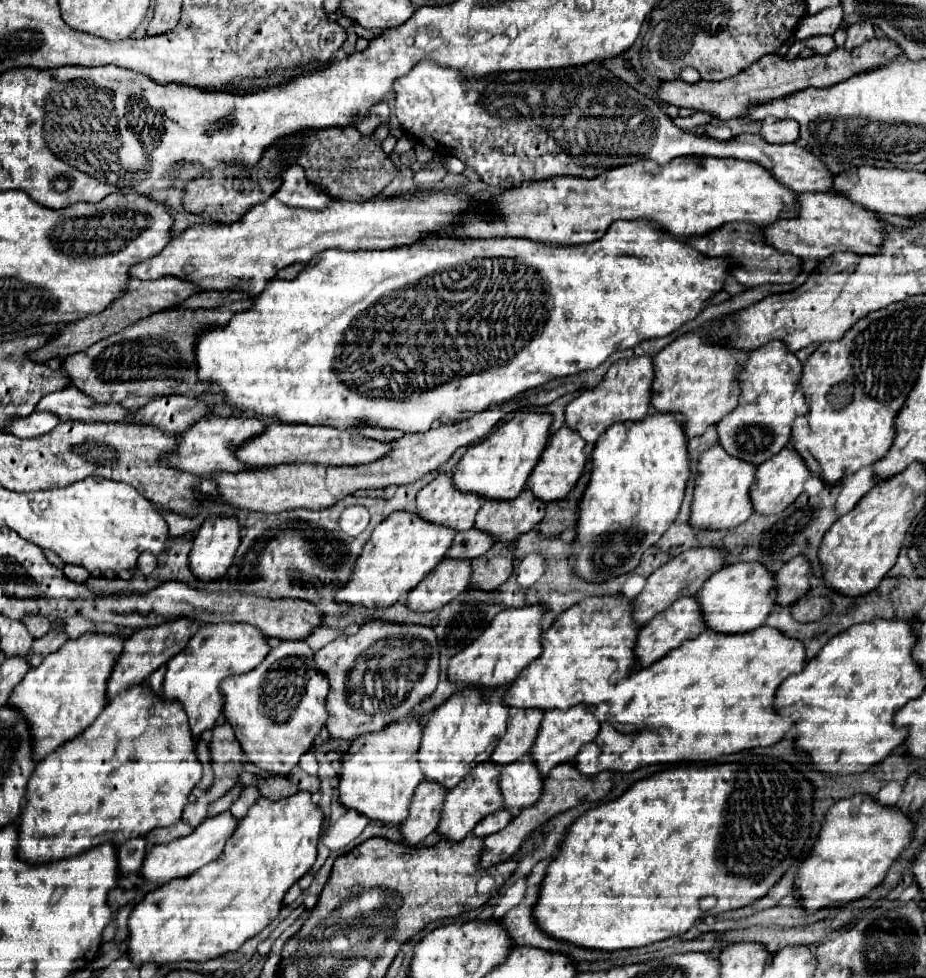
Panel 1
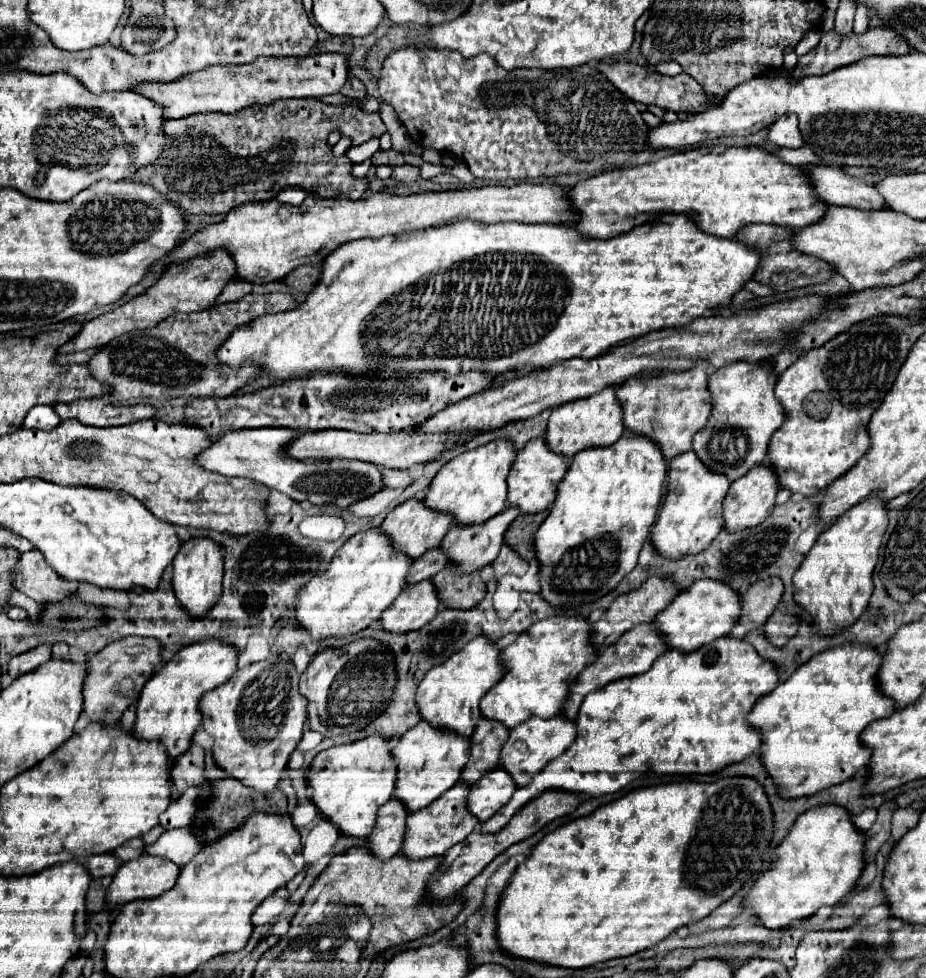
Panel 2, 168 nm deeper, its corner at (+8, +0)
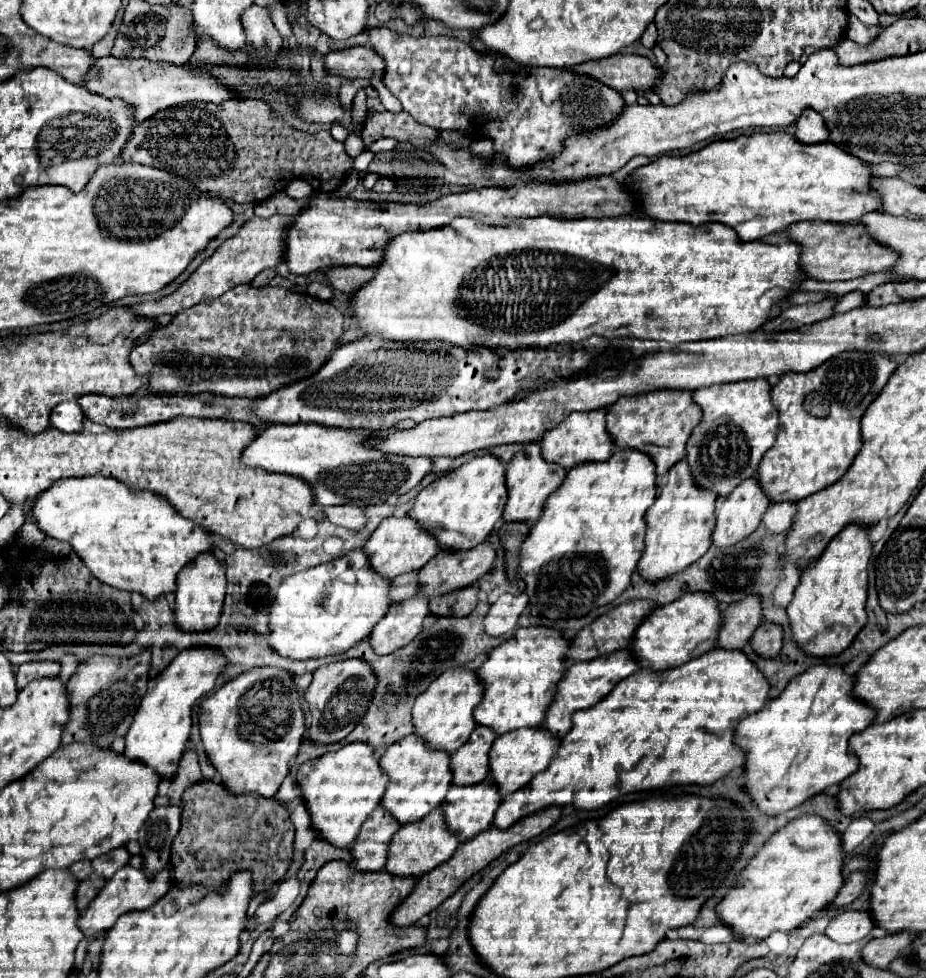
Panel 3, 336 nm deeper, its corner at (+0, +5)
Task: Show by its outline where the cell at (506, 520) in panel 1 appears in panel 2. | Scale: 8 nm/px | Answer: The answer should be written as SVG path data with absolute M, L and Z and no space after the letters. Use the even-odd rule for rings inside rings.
M504 509L502 513L498 513L496 517L488 519L486 523L482 525L468 525L468 527L460 527L460 525L454 525L450 527L450 531L446 533L444 541L440 543L440 547L444 549L444 553L448 555L448 561L452 565L460 565L458 571L460 573L472 573L472 571L480 571L482 567L490 565L498 553L500 553L500 547L504 545L504 531L508 529L508 523L512 523L512 519L518 517L518 509Z

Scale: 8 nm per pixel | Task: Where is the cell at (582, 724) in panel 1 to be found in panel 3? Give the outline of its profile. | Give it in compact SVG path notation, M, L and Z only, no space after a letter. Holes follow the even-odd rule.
M540 726L502 734L494 740L494 746L490 750L490 774L494 782L500 786L502 794L512 794L518 788L526 786L538 772L544 772L548 768L548 762L556 758L558 748L560 738L556 738L554 734L550 734L550 730Z

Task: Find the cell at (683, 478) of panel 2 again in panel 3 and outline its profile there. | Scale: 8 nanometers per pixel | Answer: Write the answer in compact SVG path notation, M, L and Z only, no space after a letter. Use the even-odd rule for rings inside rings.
M680 460L672 466L666 486L662 486L660 496L646 514L646 548L638 562L638 572L646 580L656 582L660 578L682 572L686 566L708 552L708 548L712 546L712 530L716 528L716 498L718 494L710 494L710 490L700 490L700 486L694 484L686 460Z

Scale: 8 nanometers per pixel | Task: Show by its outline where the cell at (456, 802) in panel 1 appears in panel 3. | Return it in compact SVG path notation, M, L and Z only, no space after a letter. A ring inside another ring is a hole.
M438 806L436 810L432 810L432 814L428 814L426 818L422 818L420 822L410 822L408 826L402 826L392 842L390 842L390 850L388 850L388 864L386 870L396 874L396 876L422 876L428 870L440 866L440 862L446 862L456 848L460 846L460 838L456 836L454 830L450 830L450 826L446 826L444 820L444 810L442 806Z

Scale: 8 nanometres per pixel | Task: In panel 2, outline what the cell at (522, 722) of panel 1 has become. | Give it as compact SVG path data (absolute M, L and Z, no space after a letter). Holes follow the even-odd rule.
M480 719L470 735L470 759L462 769L460 781L476 785L484 773L494 771L500 765L500 743L504 743L504 739L508 739L508 729L496 721Z

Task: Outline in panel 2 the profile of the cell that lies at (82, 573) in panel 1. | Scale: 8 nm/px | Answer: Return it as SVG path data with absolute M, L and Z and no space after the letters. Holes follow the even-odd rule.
M38 549L20 555L16 567L10 573L10 581L14 589L22 591L40 605L46 601L62 601L78 589L76 581L68 581L48 567L48 561Z

